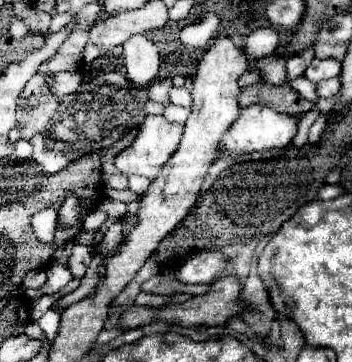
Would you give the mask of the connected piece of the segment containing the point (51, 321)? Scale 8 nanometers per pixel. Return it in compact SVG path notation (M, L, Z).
M47 311L41 319L39 319L39 327L43 329L43 333L47 335L47 345L53 345L53 339L57 337L57 331L61 327L61 317L57 311Z

